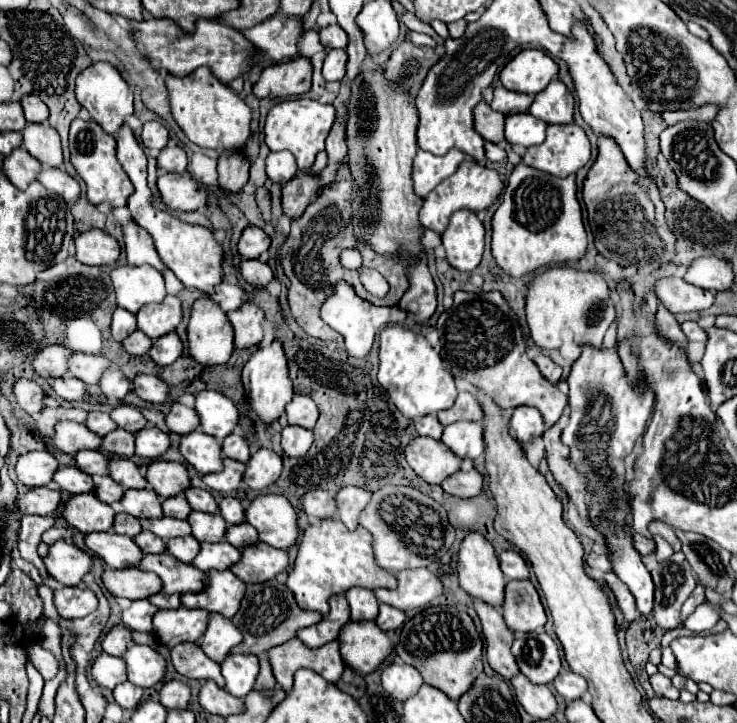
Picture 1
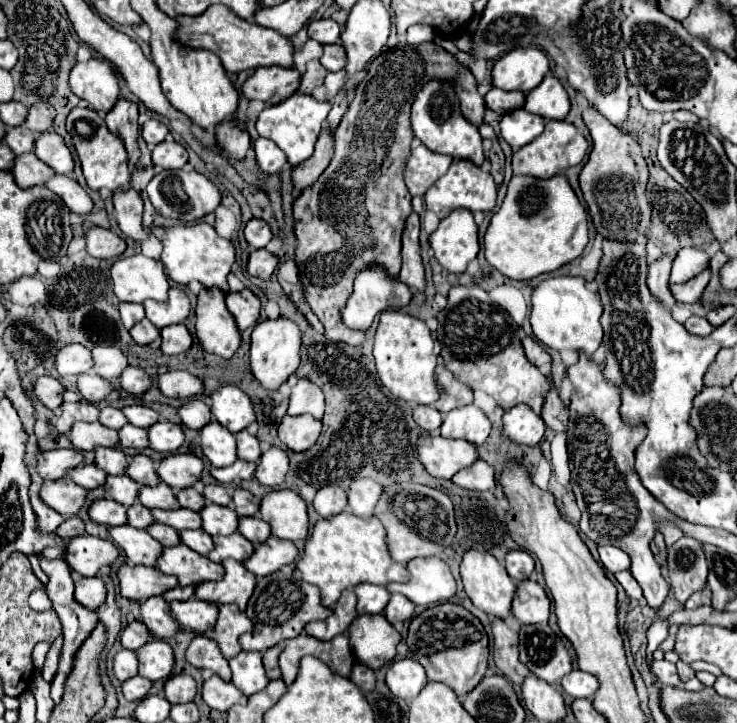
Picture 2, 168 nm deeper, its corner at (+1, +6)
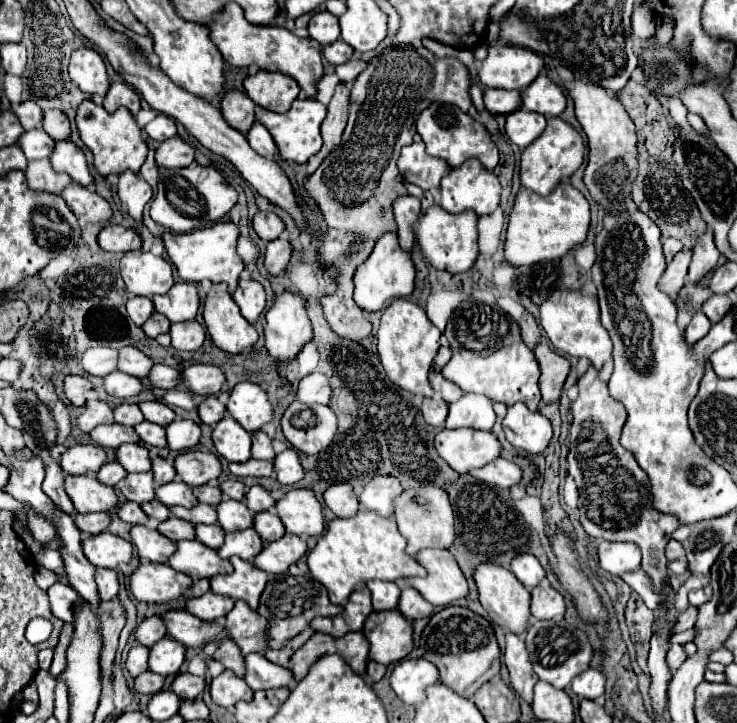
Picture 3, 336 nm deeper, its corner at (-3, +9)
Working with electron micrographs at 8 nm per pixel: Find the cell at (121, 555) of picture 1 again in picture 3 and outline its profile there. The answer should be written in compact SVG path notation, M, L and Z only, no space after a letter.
M147 526L131 528L131 542L139 550L139 558L143 562L169 562L169 556L175 552L175 542L159 534L157 530L149 530Z

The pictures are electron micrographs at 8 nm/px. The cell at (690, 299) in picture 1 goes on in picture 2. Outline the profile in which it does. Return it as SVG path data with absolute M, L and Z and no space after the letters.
M705 269L699 277L693 277L687 283L681 285L671 285L671 293L679 303L697 303L709 283L709 269Z

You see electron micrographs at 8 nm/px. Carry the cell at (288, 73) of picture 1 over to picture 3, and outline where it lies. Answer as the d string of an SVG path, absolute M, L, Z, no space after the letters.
M259 70L253 76L247 76L245 82L247 96L261 108L271 112L287 112L291 102L299 94L299 84L291 76L283 76L281 72L263 72Z

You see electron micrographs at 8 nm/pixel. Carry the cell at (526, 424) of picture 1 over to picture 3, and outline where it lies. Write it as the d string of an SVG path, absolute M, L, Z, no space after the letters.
M513 404L503 420L503 430L505 430L505 436L507 440L515 446L515 448L521 448L529 454L543 454L545 448L549 446L549 440L551 440L551 422L541 416L539 412L531 412L525 404Z

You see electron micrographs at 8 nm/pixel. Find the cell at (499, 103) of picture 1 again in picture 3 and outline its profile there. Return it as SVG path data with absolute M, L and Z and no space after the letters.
M485 90L485 108L491 114L511 114L511 110L517 110L521 106L521 94L519 90Z

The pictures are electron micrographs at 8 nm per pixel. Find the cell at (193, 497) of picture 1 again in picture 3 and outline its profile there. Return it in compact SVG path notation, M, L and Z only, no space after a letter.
M227 480L227 482L223 482L221 490L223 490L223 494L227 498L233 498L233 500L243 500L245 498L245 486L239 480Z

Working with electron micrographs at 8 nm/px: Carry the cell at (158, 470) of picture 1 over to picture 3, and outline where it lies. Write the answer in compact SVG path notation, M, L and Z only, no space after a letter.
M189 450L175 458L175 470L185 484L201 486L221 476L221 462L213 452Z

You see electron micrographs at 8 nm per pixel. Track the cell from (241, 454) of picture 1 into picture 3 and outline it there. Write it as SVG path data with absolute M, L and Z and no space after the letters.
M255 432L253 434L253 448L251 448L251 454L259 460L273 460L275 458L275 450L273 450L273 444L271 444L271 438L265 434L265 432Z

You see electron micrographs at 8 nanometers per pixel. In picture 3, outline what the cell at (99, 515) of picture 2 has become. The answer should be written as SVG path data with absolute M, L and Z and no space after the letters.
M125 502L121 508L119 508L119 518L123 522L129 522L129 524L147 524L149 518L147 514L141 510L139 504L135 502Z

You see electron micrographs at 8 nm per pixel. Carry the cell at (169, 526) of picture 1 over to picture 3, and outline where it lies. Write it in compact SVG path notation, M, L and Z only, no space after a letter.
M197 504L195 508L173 506L171 512L175 516L179 516L181 520L187 520L187 522L193 522L193 524L217 524L215 506L209 506L209 504Z

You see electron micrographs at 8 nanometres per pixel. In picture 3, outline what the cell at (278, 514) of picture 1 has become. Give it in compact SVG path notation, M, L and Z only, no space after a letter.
M307 488L291 490L281 500L277 500L275 508L287 532L291 534L319 536L325 528L323 508L315 498L313 490L307 490Z

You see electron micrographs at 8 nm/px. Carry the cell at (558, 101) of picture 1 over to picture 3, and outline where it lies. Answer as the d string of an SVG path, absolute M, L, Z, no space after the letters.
M541 72L523 92L523 108L531 112L539 112L543 116L559 116L565 110L567 98L563 90L545 74Z

